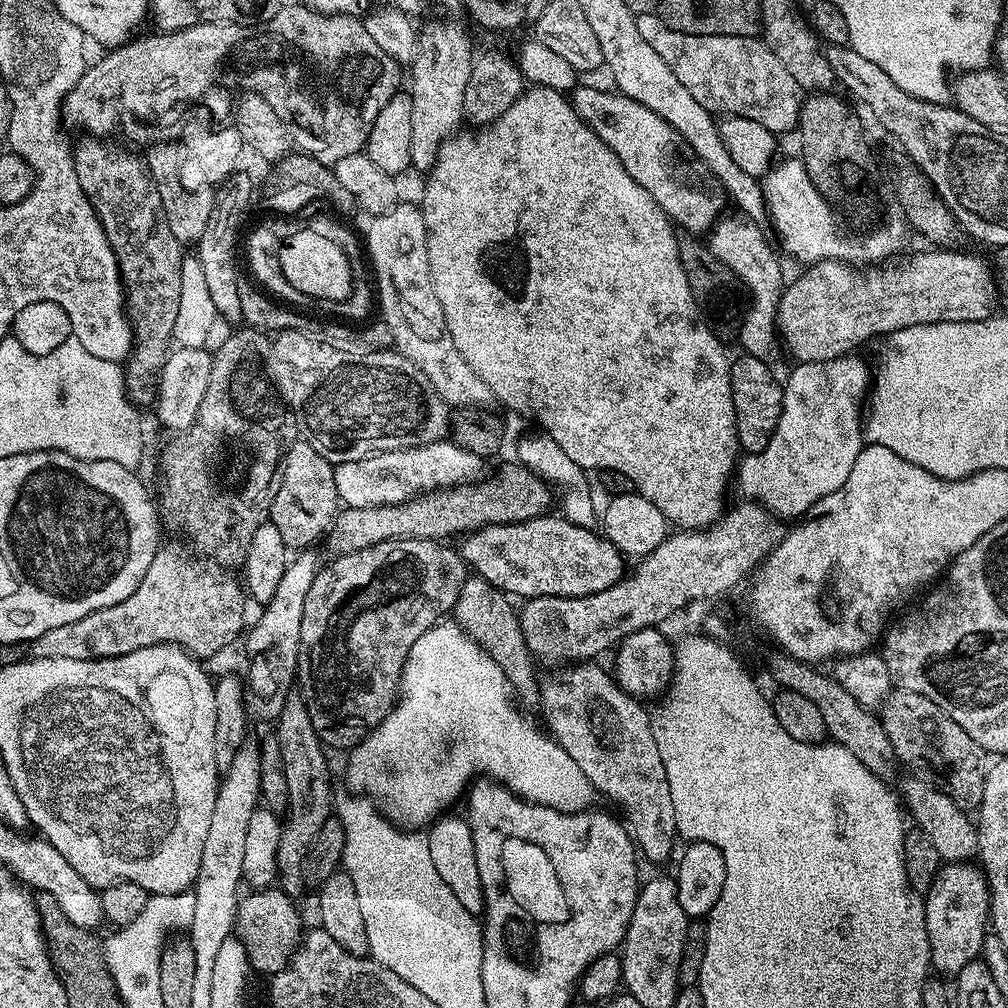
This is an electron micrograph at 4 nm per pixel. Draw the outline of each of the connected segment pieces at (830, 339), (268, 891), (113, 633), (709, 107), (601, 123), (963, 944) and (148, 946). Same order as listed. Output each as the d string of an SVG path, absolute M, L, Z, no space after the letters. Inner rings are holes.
M928 250L932 252L920 252L909 264L896 264L893 268L884 268L879 272L879 267L868 266L865 272L859 272L859 267L843 260L820 260L817 264L809 265L803 269L804 272L796 281L789 283L781 294L780 304L776 308L775 325L779 335L782 337L783 347L786 352L793 356L793 361L805 364L806 362L826 362L839 356L849 355L859 344L867 342L871 336L887 337L890 332L897 332L903 328L913 328L919 324L969 324L970 322L984 322L996 308L998 301L998 276L992 268L980 256L972 252L952 252L956 250Z
M264 886L249 892L249 896L245 895L237 906L235 939L246 950L248 963L255 971L257 968L260 972L268 972L267 974L281 972L291 960L302 935L300 916L292 905L295 904L293 897L286 895L278 886Z
M161 547L150 570L138 582L138 590L114 606L94 610L78 622L54 626L31 641L33 657L108 660L155 644L179 644L196 658L220 652L236 635L243 633L246 592L239 579L231 580L223 571L203 572L184 552Z
M655 11L640 12L636 17L638 31L643 41L658 54L667 66L674 72L679 82L690 90L691 97L700 102L701 106L710 113L719 114L721 117L741 116L750 118L750 122L758 122L766 126L773 134L788 132L797 127L800 122L800 106L802 103L802 90L794 78L774 58L774 54L764 43L763 39L756 36L699 36L698 34L682 34L666 27L661 22Z
M577 86L572 89L570 99L578 118L606 146L610 146L614 154L618 154L622 166L626 166L626 174L630 174L630 178L634 178L634 182L638 182L638 186L658 202L669 220L692 232L707 233L711 229L714 223L712 204L725 203L726 196L716 180L709 178L695 159L684 157L689 155L690 149L670 122L664 121L641 102L612 90L603 92L600 88Z
M945 863L932 877L931 884L927 885L928 897L923 897L922 900L926 934L932 951L931 967L937 973L949 976L948 978L955 977L970 961L981 955L980 951L984 948L984 928L986 932L990 924L988 878L973 864Z
M193 891L179 892L178 895L150 894L144 909L138 914L140 928L127 928L124 926L112 931L113 933L103 941L104 964L115 986L120 985L120 976L116 972L136 972L136 980L144 980L152 992L161 992L159 985L159 971L161 970L161 952L169 936L187 931L194 916ZM140 932L140 944L132 944L132 936Z

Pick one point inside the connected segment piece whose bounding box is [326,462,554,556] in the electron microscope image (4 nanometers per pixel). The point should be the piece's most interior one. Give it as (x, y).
(460, 509)

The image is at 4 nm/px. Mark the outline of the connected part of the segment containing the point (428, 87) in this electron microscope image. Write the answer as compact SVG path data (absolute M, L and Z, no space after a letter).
M428 24L418 36L416 59L410 65L412 71L412 137L410 158L412 168L427 173L438 158L438 150L449 136L461 127L464 115L466 82L470 82L470 70L474 59L472 44L460 28L443 28L440 24Z

